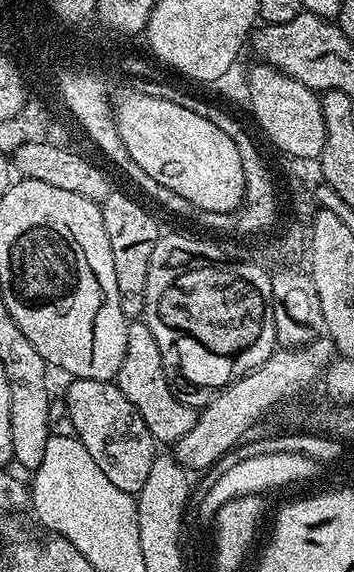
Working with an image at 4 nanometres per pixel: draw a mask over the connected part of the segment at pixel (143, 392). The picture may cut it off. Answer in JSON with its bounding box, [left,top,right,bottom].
[113,321,199,445]

